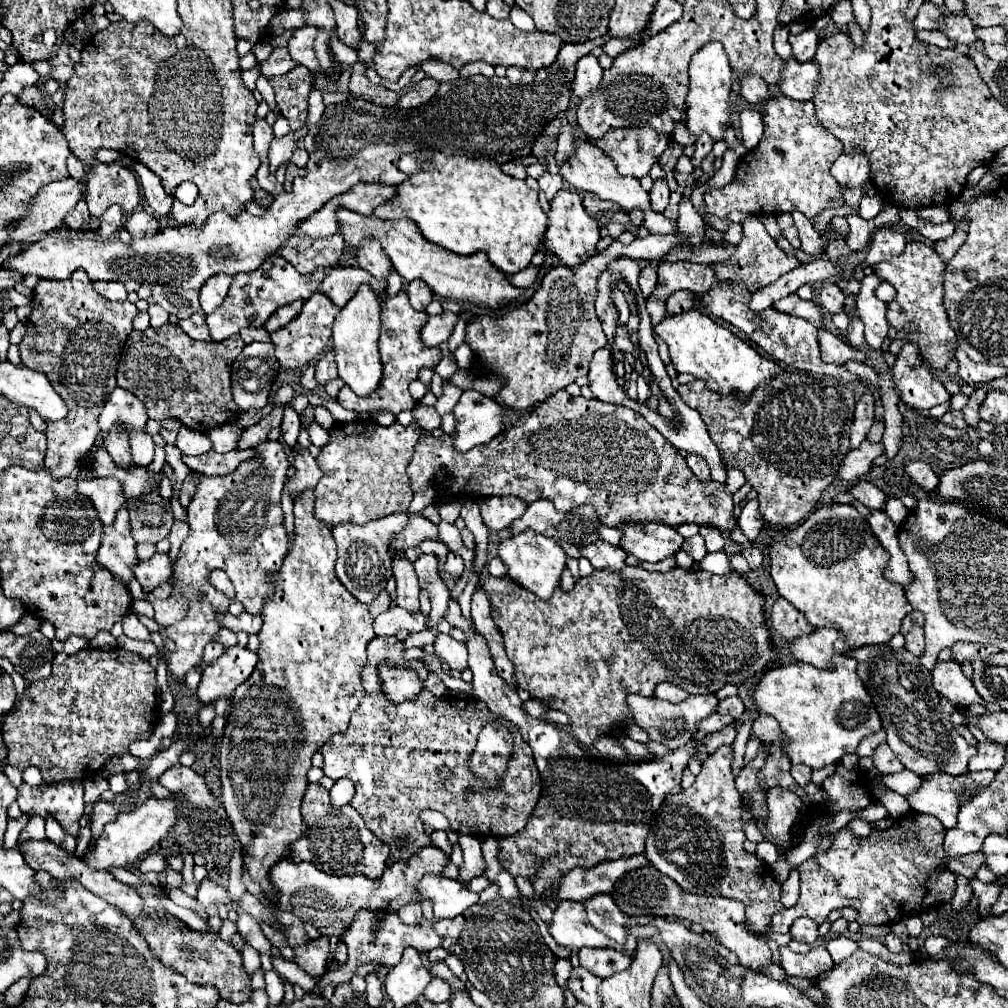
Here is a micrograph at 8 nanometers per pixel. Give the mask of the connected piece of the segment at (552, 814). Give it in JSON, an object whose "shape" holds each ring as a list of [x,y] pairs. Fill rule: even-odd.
{"shape":[[[454,600],[448,604],[446,620],[468,634],[468,666],[474,672],[470,696],[478,702],[484,702],[494,716],[506,718],[518,728],[522,740],[528,742],[534,752],[542,778],[542,800],[536,806],[528,826],[518,834],[498,840],[500,860],[508,862],[506,870],[512,876],[524,878],[532,874],[534,890],[536,894],[542,894],[546,888],[554,886],[562,874],[576,866],[590,868],[602,860],[644,854],[644,840],[648,836],[652,816],[668,794],[676,794],[680,790],[680,776],[690,756],[694,756],[694,744],[690,742],[668,756],[656,756],[638,764],[608,762],[608,758],[582,750],[572,734],[564,728],[558,728],[558,724],[526,714],[516,690],[508,688],[496,674],[486,640],[480,634],[472,634],[472,626],[462,618],[460,606]],[[536,858],[546,860],[544,870],[532,870],[532,862]]]}

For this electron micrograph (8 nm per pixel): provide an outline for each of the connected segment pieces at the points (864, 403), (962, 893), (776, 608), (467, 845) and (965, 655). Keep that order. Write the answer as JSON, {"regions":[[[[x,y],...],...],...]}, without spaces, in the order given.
{"regions":[[[[870,388],[864,390],[864,396],[860,398],[860,402],[856,404],[856,412],[854,412],[854,424],[850,430],[850,446],[856,448],[866,440],[866,434],[874,422],[874,394],[870,392]]],[[[956,874],[956,892],[954,892],[954,898],[952,898],[952,908],[954,912],[960,912],[964,906],[968,906],[968,902],[972,900],[972,888],[968,884],[968,878]]],[[[778,598],[774,602],[770,620],[772,620],[772,628],[786,640],[798,638],[802,634],[810,634],[814,630],[814,628],[806,626],[806,618],[792,604],[788,604],[784,598]]],[[[460,836],[460,846],[464,852],[464,864],[460,868],[460,882],[470,882],[474,876],[484,872],[484,858],[474,836]]],[[[958,642],[952,648],[952,658],[962,664],[962,662],[976,662],[976,660],[986,660],[990,654],[998,653],[1000,648],[996,646],[986,646],[984,644],[964,644]]]]}

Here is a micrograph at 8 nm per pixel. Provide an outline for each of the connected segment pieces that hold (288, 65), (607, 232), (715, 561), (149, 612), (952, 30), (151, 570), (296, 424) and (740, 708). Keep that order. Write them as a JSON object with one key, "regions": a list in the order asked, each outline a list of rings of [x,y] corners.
{"regions":[[[[278,46],[272,50],[270,58],[262,62],[262,74],[264,76],[278,76],[278,74],[290,72],[296,66],[298,64],[288,56],[288,50],[284,46]]],[[[610,222],[600,227],[600,236],[610,236],[613,239],[617,239],[625,230],[626,229],[622,224]]],[[[724,552],[706,554],[706,558],[700,562],[700,568],[704,568],[706,572],[712,572],[712,574],[718,574],[718,576],[724,576],[724,574],[728,574],[728,570],[732,570],[730,560]]],[[[134,600],[130,612],[134,612],[134,614],[144,614],[144,616],[148,616],[148,618],[154,618],[154,608],[152,608],[152,604],[146,602],[146,600]]],[[[948,14],[944,18],[944,26],[942,26],[942,32],[958,42],[958,44],[974,44],[978,38],[976,38],[976,26],[972,24],[972,20],[962,14],[962,16],[954,16],[954,14]]],[[[156,552],[150,560],[136,564],[134,576],[146,592],[152,592],[156,586],[160,586],[172,578],[172,560],[168,554]]],[[[284,406],[284,418],[282,418],[282,442],[288,444],[288,446],[294,446],[296,444],[296,438],[298,438],[298,430],[300,430],[300,416],[294,412],[294,408],[290,406]]],[[[728,696],[728,698],[724,698],[724,700],[720,702],[718,712],[720,712],[720,714],[730,714],[734,720],[740,720],[742,714],[746,712],[746,708],[744,708],[742,698],[738,698],[738,696]]]]}

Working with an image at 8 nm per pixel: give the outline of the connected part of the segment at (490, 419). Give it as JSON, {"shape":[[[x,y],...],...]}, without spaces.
{"shape":[[[464,390],[454,408],[454,416],[454,446],[460,452],[466,452],[482,442],[490,442],[506,428],[508,422],[508,412],[476,390]]]}

